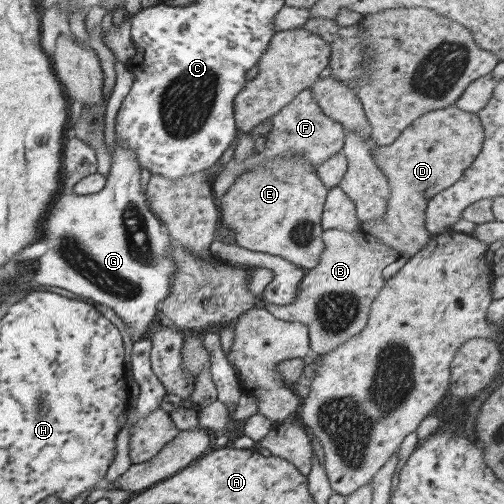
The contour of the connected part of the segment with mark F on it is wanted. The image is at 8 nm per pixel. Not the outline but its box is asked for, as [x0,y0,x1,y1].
[212,87,345,200]

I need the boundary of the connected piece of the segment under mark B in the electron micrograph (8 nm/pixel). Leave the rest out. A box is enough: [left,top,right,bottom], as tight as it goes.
[259,229,399,355]

